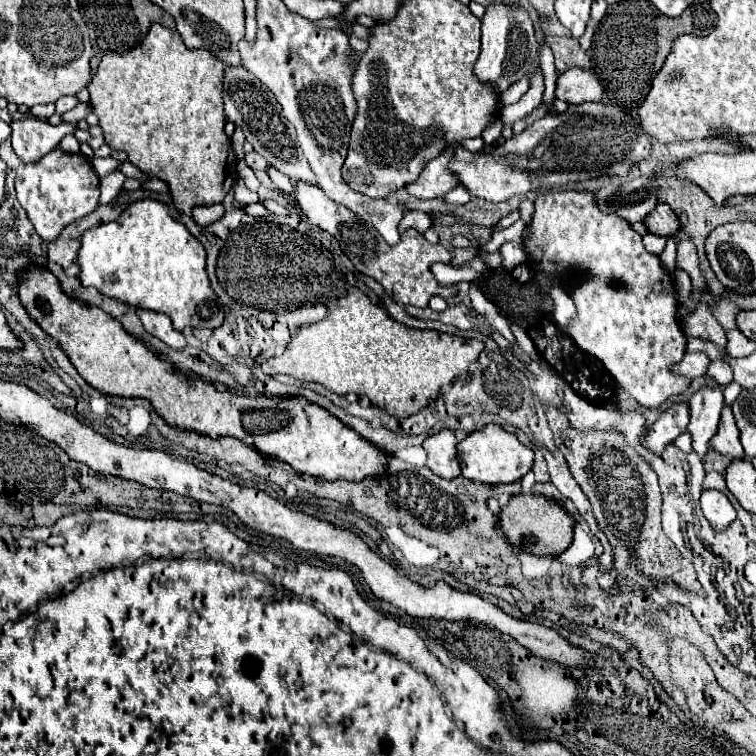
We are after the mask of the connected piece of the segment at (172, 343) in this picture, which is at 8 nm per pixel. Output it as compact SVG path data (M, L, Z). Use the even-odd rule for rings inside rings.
M136 309L136 313L138 313L144 329L150 335L158 337L160 341L164 341L172 349L184 349L186 347L184 335L172 327L172 321L164 313L156 313L156 311L148 311L148 309Z

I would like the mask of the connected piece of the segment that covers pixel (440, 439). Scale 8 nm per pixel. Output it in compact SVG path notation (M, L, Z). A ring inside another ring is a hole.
M442 429L434 435L430 435L424 441L424 449L428 453L428 461L426 465L440 477L444 479L454 479L460 475L460 463L456 457L456 445L458 439L454 435L454 431L450 429Z

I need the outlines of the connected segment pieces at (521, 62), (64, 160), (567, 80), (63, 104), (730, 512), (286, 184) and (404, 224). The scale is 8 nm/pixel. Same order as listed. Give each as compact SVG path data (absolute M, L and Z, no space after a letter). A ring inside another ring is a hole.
M490 3L482 17L482 51L474 65L474 73L480 81L488 81L500 91L500 95L520 75L532 71L538 57L538 43L534 37L534 25L530 13L518 3Z
M52 149L36 163L22 163L16 171L18 201L28 213L28 219L32 221L36 233L44 241L54 241L64 227L96 211L96 207L100 205L98 183L98 175L94 173L90 161L82 153L70 155L62 153L60 149Z
M572 67L564 71L556 81L556 97L566 103L586 103L586 101L602 101L604 85L600 79L580 67Z
M64 95L64 97L60 97L58 101L56 101L56 113L66 113L66 111L70 111L70 109L74 109L78 105L78 99L74 97L74 95Z
M716 489L702 491L700 505L702 505L702 513L716 529L724 529L728 527L728 523L736 519L736 511L722 491L716 491Z
M268 167L266 169L266 173L268 173L268 177L272 179L272 183L280 189L280 191L284 191L284 193L288 193L288 195L292 195L292 181L288 179L288 177L284 177L280 171L276 171L274 167Z
M412 210L405 214L406 215L398 225L398 231L400 234L411 228L424 233L424 231L432 227L430 216L426 215L424 212Z

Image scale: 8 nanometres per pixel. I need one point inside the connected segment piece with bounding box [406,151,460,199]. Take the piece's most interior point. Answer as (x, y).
(436, 180)

